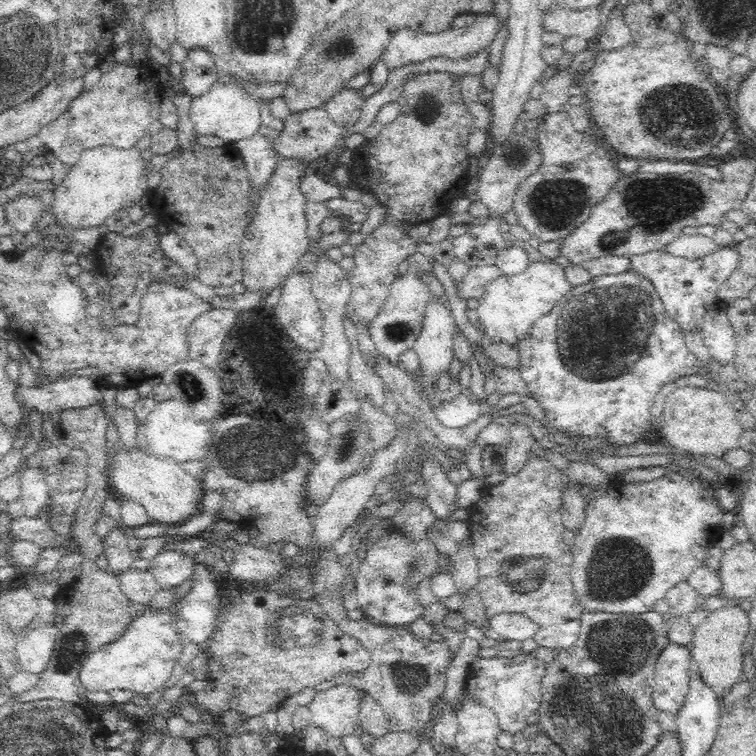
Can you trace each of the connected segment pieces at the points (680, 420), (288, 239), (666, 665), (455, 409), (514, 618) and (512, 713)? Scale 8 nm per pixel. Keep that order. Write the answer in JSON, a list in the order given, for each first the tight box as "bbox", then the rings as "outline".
[{"bbox":[659,386,744,458],"outline":[[[684,386],[676,388],[664,406],[664,424],[662,424],[662,432],[659,434],[668,442],[670,446],[688,454],[701,454],[704,456],[716,456],[722,458],[728,450],[739,448],[739,438],[744,432],[744,424],[740,420],[740,413],[734,409],[732,404],[726,401],[726,393],[717,386],[711,387],[694,387]]]},{"bbox":[241,159,314,292],"outline":[[[283,159],[269,178],[263,197],[258,202],[256,214],[247,225],[241,245],[243,284],[246,291],[265,292],[276,290],[290,273],[294,272],[304,252],[308,250],[307,199],[300,191],[304,172],[312,172],[314,163],[300,159]]]},{"bbox":[652,642,693,717],"outline":[[[670,642],[662,650],[655,665],[652,692],[658,710],[676,717],[689,691],[693,665],[691,651],[686,645]]]},{"bbox":[437,388,480,428],"outline":[[[469,388],[437,407],[438,421],[448,428],[464,428],[480,416],[480,399]]]},{"bbox":[488,612,538,643],"outline":[[[512,612],[492,615],[488,632],[492,634],[493,642],[516,640],[522,643],[524,640],[534,639],[538,630],[538,624],[526,614]]]},{"bbox":[467,652,547,735],"outline":[[[523,652],[517,656],[509,658],[480,658],[477,656],[473,660],[472,672],[467,681],[468,694],[477,700],[480,704],[491,708],[498,717],[500,730],[509,732],[512,735],[519,733],[528,722],[526,719],[535,713],[540,706],[543,698],[541,679],[544,677],[547,668],[547,659],[545,655],[538,653]]]}]

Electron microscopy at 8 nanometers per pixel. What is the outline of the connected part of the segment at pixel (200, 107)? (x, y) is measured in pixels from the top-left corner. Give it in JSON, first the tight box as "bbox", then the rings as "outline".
{"bbox":[189,82,262,144],"outline":[[[214,82],[212,88],[206,94],[192,99],[189,116],[199,136],[217,136],[231,144],[252,138],[262,126],[260,105],[252,95],[236,83]]]}

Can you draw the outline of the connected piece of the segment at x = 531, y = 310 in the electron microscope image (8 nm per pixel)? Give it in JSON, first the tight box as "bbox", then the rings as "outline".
{"bbox":[476,261,574,345],"outline":[[[552,261],[532,262],[524,272],[515,276],[502,275],[485,286],[484,294],[477,300],[476,312],[477,322],[482,324],[484,336],[492,342],[500,344],[515,345],[525,337],[532,325],[549,310],[574,286],[566,280],[566,270],[560,264]]]}

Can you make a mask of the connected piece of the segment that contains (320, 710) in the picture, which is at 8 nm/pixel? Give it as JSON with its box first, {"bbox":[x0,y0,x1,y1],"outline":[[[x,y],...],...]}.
{"bbox":[308,685,365,736],"outline":[[[336,685],[316,692],[308,704],[311,721],[330,736],[352,735],[359,727],[359,704],[365,694],[349,685]]]}

